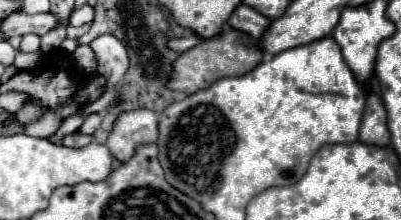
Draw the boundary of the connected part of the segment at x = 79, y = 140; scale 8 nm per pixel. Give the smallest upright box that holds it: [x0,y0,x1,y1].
[63,132,93,148]

